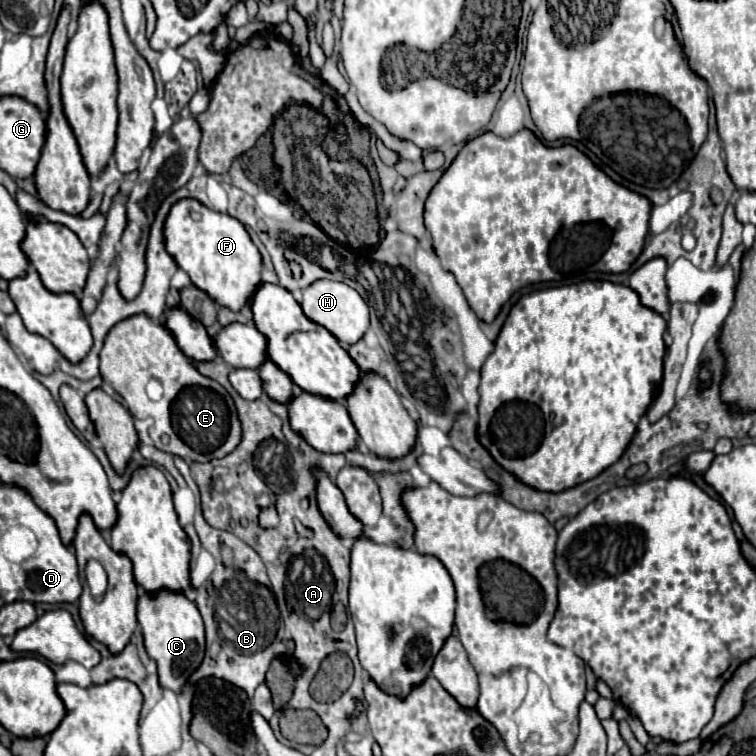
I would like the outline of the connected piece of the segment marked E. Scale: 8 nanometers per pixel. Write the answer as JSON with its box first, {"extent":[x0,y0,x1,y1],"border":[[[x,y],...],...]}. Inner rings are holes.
{"extent":[100,314,242,462],"border":[[[146,314],[118,322],[100,352],[100,376],[118,392],[138,420],[148,420],[148,434],[162,452],[192,462],[210,462],[230,454],[242,440],[242,426],[230,394],[214,380],[202,376],[178,348],[172,332]],[[150,378],[160,380],[164,396],[154,402],[146,396]]]}

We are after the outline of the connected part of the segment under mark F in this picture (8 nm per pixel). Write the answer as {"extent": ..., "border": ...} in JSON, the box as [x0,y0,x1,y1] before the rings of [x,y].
{"extent":[164,198,262,312],"border":[[[192,198],[180,200],[166,218],[164,236],[166,250],[174,256],[176,264],[192,278],[194,286],[210,294],[220,306],[234,312],[242,310],[262,284],[262,256],[246,228],[228,214],[214,212]]]}

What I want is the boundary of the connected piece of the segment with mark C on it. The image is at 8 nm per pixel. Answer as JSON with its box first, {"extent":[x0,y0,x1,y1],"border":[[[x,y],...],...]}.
{"extent":[138,590,206,694],"border":[[[162,590],[156,596],[142,594],[138,600],[138,622],[144,634],[146,652],[158,666],[160,686],[180,694],[190,674],[194,674],[202,664],[206,650],[204,622],[196,604],[192,604],[184,594],[174,594],[168,590]]]}

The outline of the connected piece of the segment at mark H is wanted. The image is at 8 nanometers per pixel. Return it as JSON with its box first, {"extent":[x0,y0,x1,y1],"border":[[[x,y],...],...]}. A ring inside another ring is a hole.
{"extent":[300,280,370,346],"border":[[[316,280],[314,284],[310,284],[304,290],[304,298],[302,298],[300,306],[312,322],[316,322],[316,324],[324,326],[328,332],[332,332],[342,346],[356,344],[370,326],[370,310],[368,310],[366,300],[344,282]]]}

